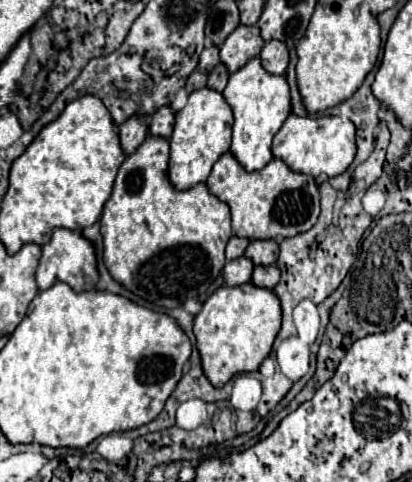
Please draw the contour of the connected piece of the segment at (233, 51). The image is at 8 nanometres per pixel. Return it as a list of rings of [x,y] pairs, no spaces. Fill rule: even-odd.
[[[238,26],[220,46],[220,58],[230,72],[244,66],[250,58],[258,56],[264,46],[258,26]]]

